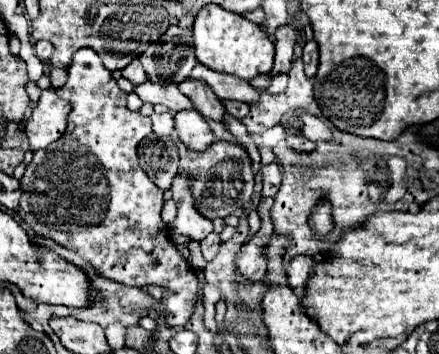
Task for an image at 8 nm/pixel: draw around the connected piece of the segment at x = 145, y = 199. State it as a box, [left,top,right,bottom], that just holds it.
[18,49,200,327]

